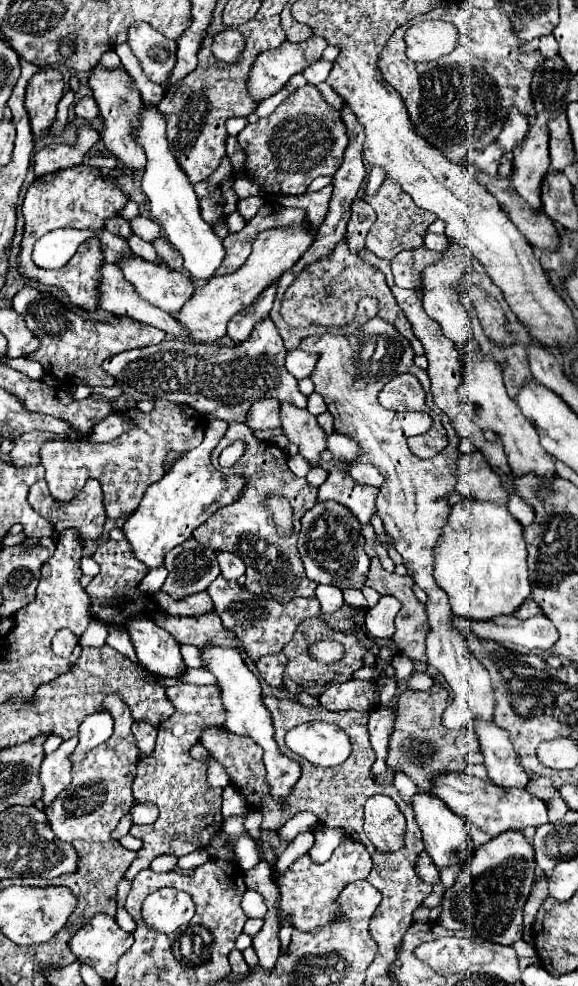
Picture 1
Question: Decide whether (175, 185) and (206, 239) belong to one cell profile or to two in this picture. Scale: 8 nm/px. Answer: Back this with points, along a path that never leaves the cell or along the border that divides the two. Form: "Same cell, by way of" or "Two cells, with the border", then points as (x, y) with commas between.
Same cell, by way of (190, 213)

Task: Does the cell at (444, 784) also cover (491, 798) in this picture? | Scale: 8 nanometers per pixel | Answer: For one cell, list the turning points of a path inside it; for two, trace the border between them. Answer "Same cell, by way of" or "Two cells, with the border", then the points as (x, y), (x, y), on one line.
Same cell, by way of (464, 799)

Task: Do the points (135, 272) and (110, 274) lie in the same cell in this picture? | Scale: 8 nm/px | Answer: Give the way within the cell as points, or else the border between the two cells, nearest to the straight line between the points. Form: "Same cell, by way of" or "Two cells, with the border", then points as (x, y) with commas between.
Two cells, with the border (115, 265), (121, 270), (124, 278), (133, 286), (137, 295), (140, 295), (151, 305), (171, 314)

